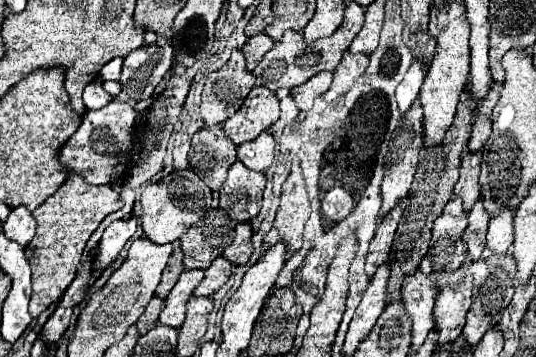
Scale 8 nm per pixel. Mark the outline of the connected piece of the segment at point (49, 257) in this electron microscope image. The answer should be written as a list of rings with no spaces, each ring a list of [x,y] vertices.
[[[68,176],[60,190],[48,196],[46,202],[32,212],[38,222],[38,230],[32,242],[24,248],[24,252],[32,268],[30,314],[34,318],[38,318],[50,304],[54,304],[64,294],[64,290],[76,276],[90,234],[110,212],[118,210],[120,206],[120,196],[112,186],[90,186],[84,182],[82,176]]]

